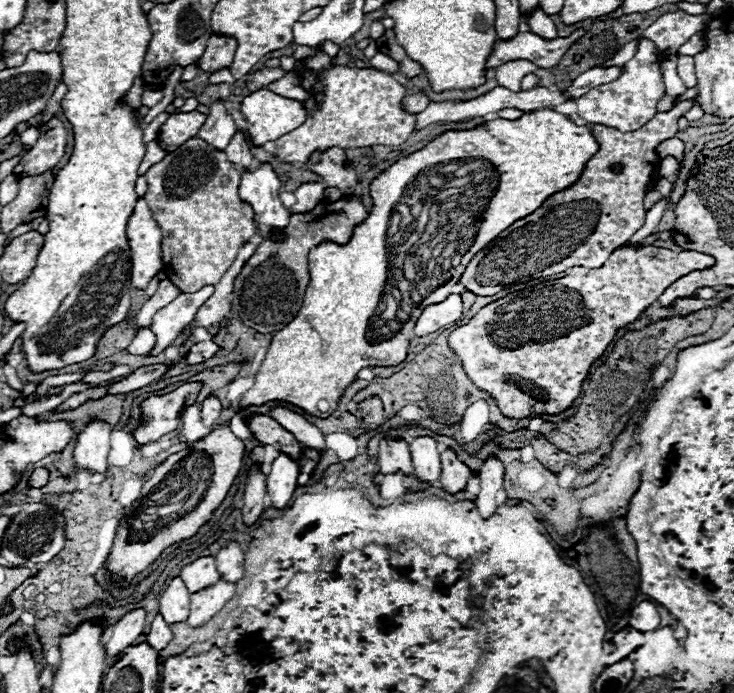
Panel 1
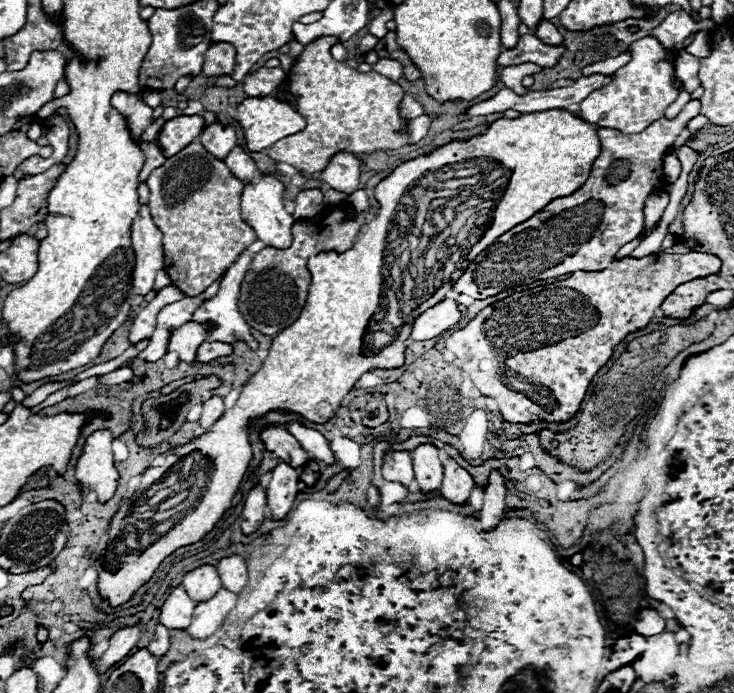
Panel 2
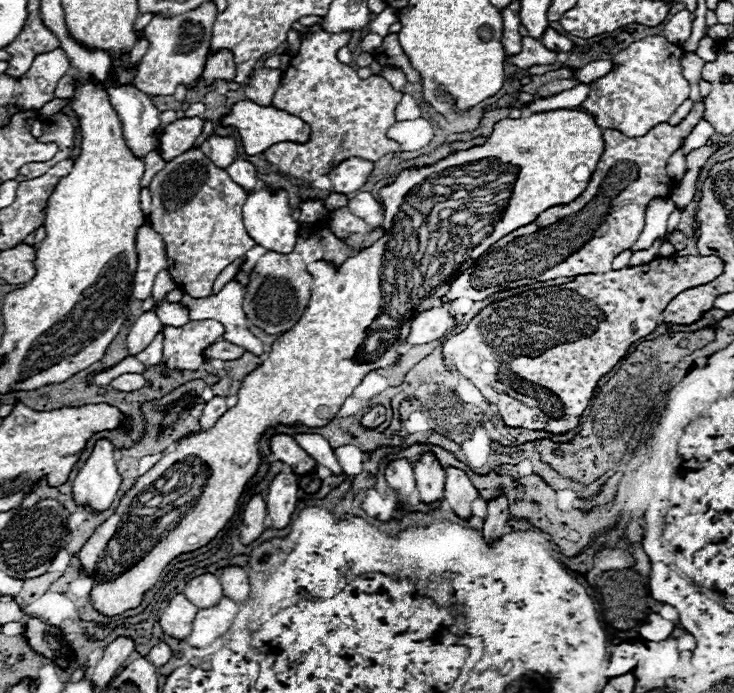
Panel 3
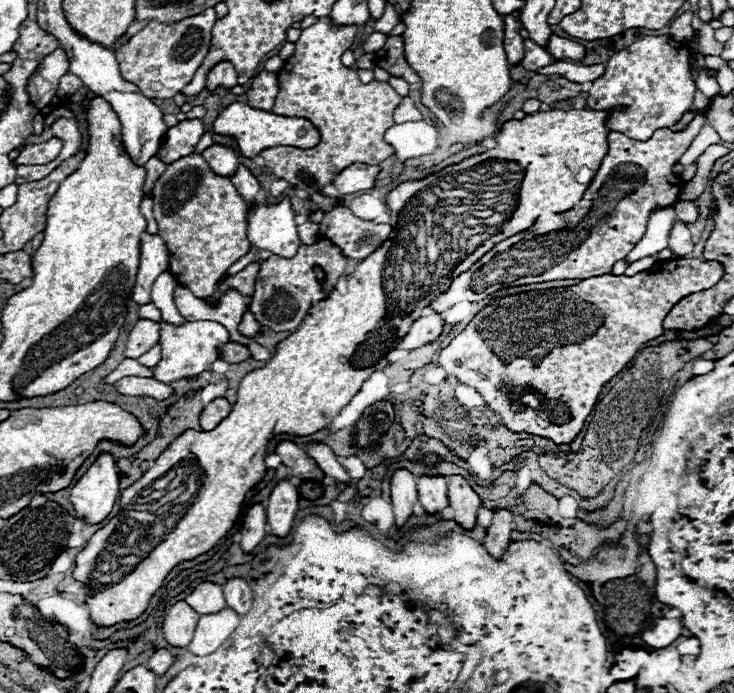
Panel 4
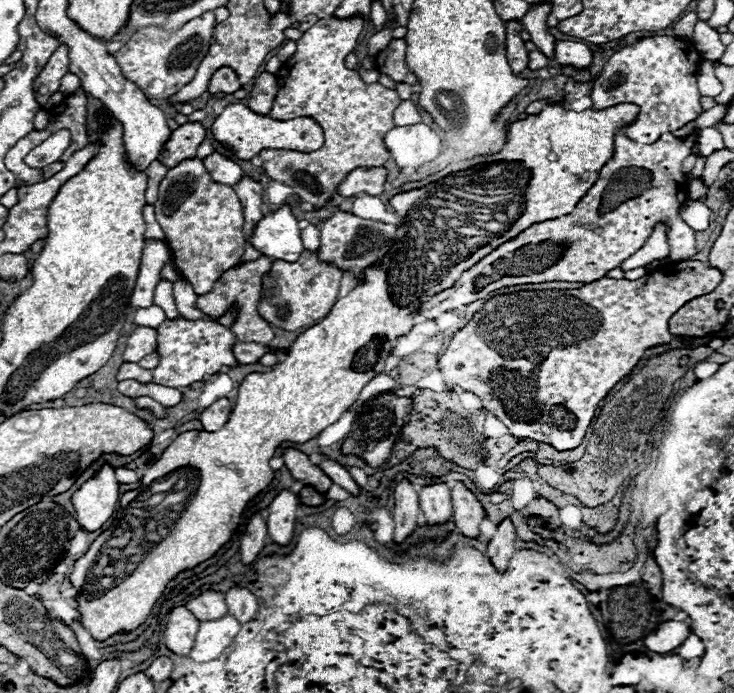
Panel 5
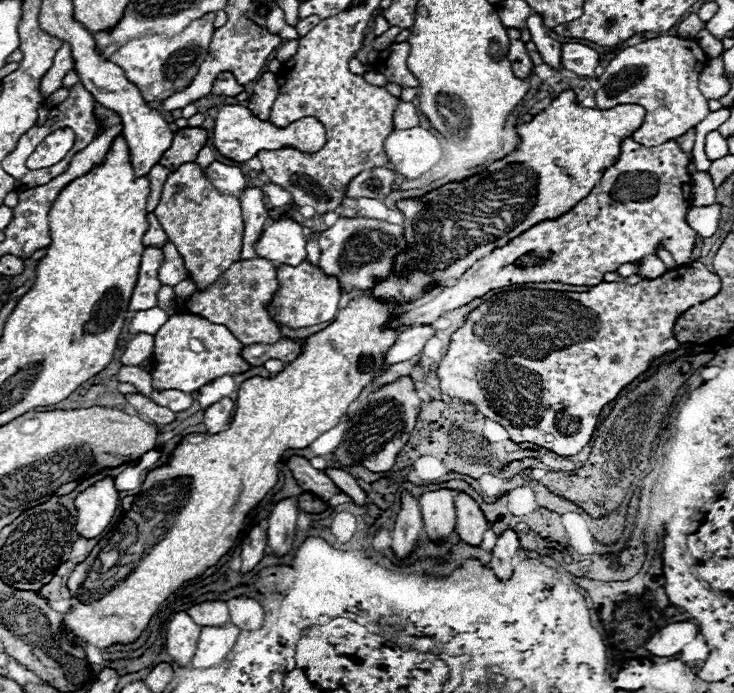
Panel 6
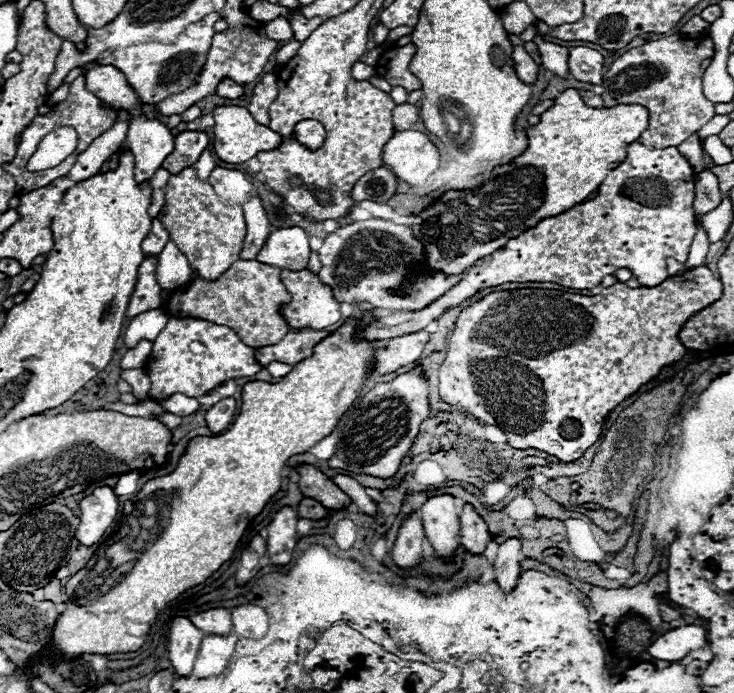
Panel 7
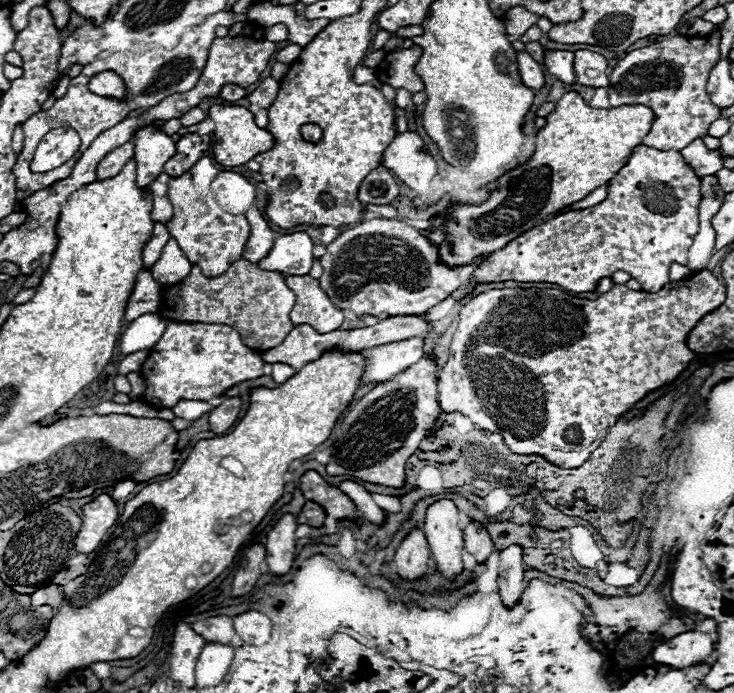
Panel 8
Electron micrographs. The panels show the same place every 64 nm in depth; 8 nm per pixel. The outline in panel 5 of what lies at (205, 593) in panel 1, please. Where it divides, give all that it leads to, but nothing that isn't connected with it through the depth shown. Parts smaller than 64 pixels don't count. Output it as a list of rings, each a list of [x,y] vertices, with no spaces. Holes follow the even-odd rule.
[[[226,614],[220,620],[202,620],[190,658],[194,658],[196,662],[208,662],[220,656],[222,650],[238,634],[238,630],[240,630],[240,622],[234,620],[232,614]]]

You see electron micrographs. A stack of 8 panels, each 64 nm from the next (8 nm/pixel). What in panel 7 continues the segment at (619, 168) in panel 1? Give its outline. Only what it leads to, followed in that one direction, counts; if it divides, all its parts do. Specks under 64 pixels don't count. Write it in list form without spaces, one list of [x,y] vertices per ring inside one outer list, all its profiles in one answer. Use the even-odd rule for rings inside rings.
[[[630,144],[628,156],[622,160],[618,168],[614,168],[604,182],[598,188],[598,194],[592,200],[580,202],[568,212],[546,218],[534,228],[526,230],[518,238],[508,240],[506,246],[498,248],[490,256],[480,258],[460,280],[460,284],[452,286],[444,296],[436,298],[432,304],[428,304],[422,310],[416,312],[392,312],[386,318],[378,318],[372,326],[360,332],[360,336],[368,340],[390,340],[396,336],[404,336],[408,332],[418,332],[428,328],[432,322],[436,322],[446,308],[454,308],[462,304],[464,300],[472,298],[476,292],[488,286],[500,286],[506,282],[556,282],[566,288],[596,288],[606,274],[614,274],[616,268],[628,268],[632,270],[634,278],[642,286],[656,286],[662,280],[668,278],[666,272],[666,256],[676,258],[678,262],[686,262],[690,244],[696,234],[696,222],[694,222],[694,170],[684,160],[684,156],[678,152],[676,146],[672,148],[648,148],[644,144]]]

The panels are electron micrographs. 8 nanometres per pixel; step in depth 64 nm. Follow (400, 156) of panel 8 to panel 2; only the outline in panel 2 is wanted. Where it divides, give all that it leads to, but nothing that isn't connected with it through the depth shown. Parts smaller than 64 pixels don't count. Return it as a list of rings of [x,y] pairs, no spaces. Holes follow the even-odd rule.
[[[422,114],[422,116],[414,118],[410,122],[410,138],[408,138],[408,142],[418,142],[420,138],[424,138],[428,128],[430,128],[430,122],[432,122],[432,118],[428,114]]]

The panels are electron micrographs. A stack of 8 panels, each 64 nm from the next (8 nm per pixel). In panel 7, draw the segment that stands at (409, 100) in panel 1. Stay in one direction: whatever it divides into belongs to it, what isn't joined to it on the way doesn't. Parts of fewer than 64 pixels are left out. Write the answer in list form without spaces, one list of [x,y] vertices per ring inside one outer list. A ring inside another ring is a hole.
[[[398,104],[394,108],[396,130],[410,130],[418,122],[418,108],[414,104]]]

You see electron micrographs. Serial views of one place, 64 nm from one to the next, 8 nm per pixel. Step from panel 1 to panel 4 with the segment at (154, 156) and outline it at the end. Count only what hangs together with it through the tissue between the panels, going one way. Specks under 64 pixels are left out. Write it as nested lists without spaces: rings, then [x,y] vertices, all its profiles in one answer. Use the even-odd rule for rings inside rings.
[[[152,156],[152,160],[148,160],[148,164],[146,164],[148,174],[146,174],[146,180],[144,180],[144,192],[146,194],[152,194],[152,186],[164,170],[166,170],[166,164],[158,156]]]

